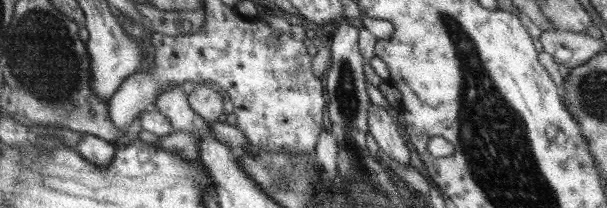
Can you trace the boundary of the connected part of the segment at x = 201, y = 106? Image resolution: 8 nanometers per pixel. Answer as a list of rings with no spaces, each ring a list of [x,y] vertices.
[[[199,84],[189,94],[190,107],[210,125],[218,122],[224,112],[224,98],[210,85]]]

